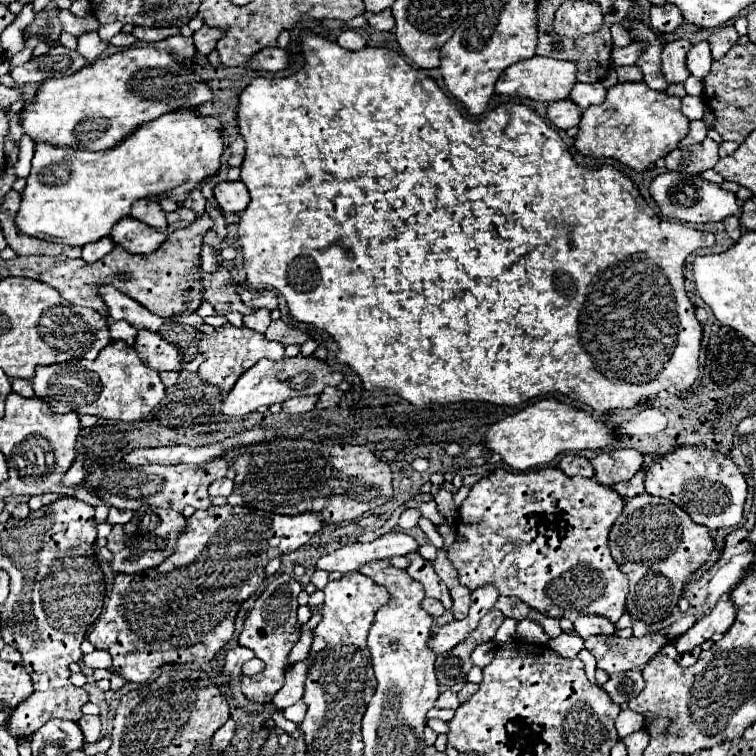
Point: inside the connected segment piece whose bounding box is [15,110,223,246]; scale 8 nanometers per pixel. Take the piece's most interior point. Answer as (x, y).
(73, 197)

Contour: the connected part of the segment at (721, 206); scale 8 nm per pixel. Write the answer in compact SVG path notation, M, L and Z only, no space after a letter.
M665 172L653 178L649 192L657 202L663 216L679 220L679 222L717 222L725 220L727 216L739 216L741 206L733 192L723 190L721 186L703 180L701 176L687 176L685 172Z

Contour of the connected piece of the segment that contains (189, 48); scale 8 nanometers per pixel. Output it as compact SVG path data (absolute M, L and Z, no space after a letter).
M169 36L165 40L165 46L171 48L171 52L175 56L181 56L181 58L191 58L195 56L195 46L193 46L193 40L191 38L183 38L183 36Z

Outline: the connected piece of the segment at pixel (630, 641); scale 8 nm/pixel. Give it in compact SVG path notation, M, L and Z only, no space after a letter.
M649 632L643 638L621 638L617 634L611 634L589 636L585 640L585 648L597 660L597 668L605 670L607 674L641 668L665 644L669 644L669 636L665 632Z

